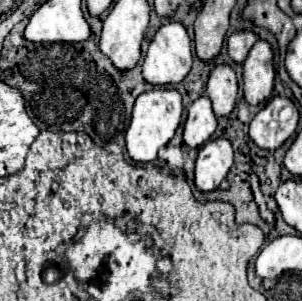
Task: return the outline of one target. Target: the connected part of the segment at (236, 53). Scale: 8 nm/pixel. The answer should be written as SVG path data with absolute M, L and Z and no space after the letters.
M235 32L229 36L227 40L227 50L233 62L243 64L245 56L249 54L249 50L253 48L253 44L257 42L257 36L253 32Z

